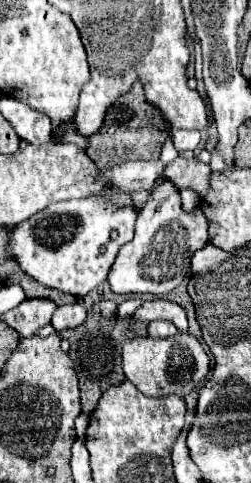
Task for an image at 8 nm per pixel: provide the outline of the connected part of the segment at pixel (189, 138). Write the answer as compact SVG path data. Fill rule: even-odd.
M177 129L171 131L174 147L178 152L195 151L201 142L200 132Z

